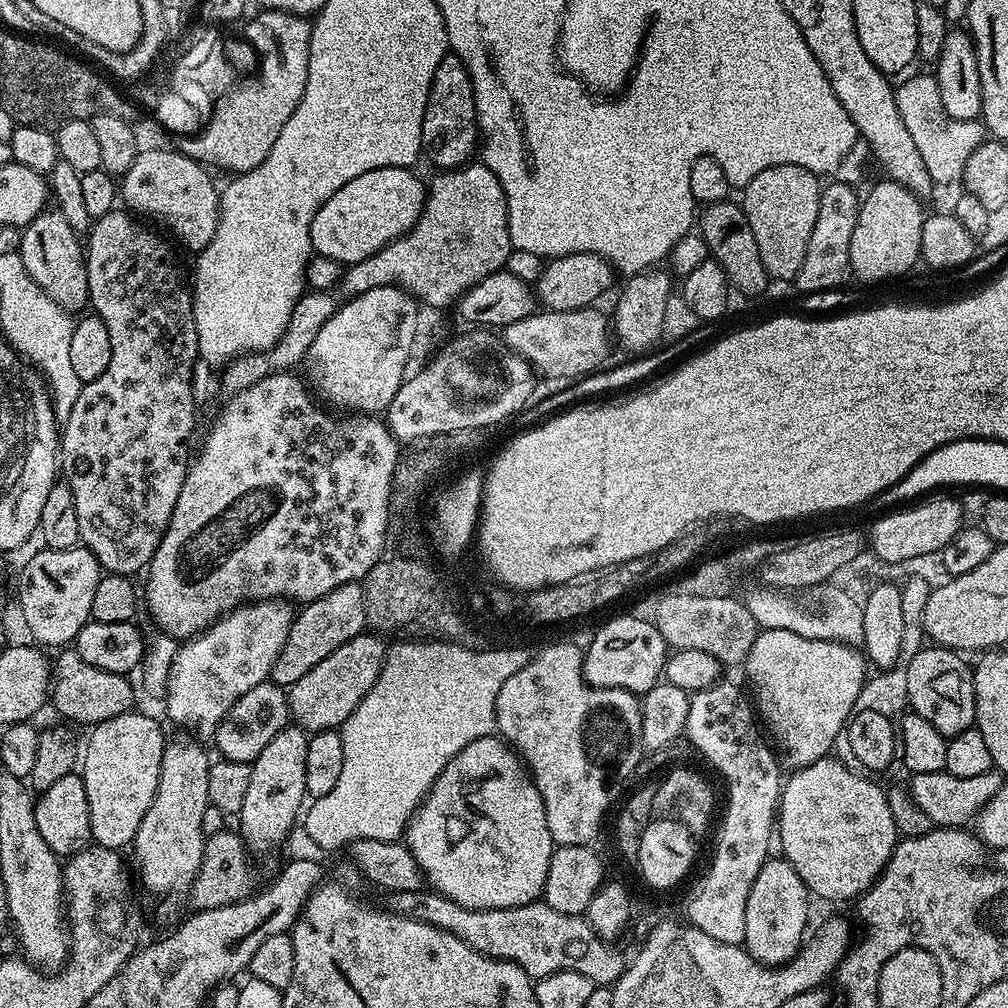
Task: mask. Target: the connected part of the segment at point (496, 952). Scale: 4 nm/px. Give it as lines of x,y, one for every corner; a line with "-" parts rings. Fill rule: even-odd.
421,890
418,892
402,892
391,897
391,911
399,912
406,918
414,918
418,922
426,922
438,930
446,930
454,934
466,946
478,950
495,960
508,960
512,964
522,966
526,974
532,977
533,981
546,978
550,974
559,972
573,972
582,974
592,980
596,986
612,986
619,980
626,967
626,956
619,952
615,943
603,940
592,927
588,925
584,916
567,916
558,914
548,904
537,902
526,906
514,906
513,908
499,908
498,910
474,910
466,906
458,906
450,898
440,895
435,890

